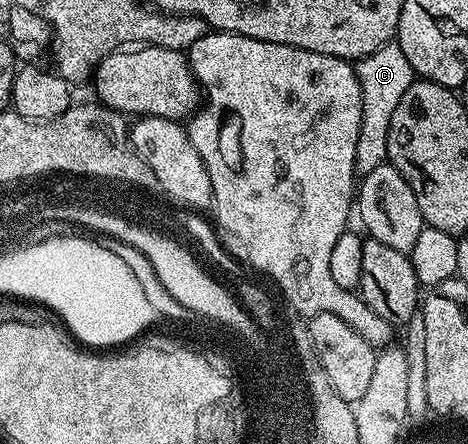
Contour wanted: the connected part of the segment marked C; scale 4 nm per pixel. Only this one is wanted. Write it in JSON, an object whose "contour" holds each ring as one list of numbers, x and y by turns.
{"contour":[[389,44,370,52,370,56,359,59,355,67,362,88,362,128,356,145,356,172,363,176,388,162,390,120,398,109,398,100,402,100,402,92,406,92,414,81,414,71,399,44]]}

